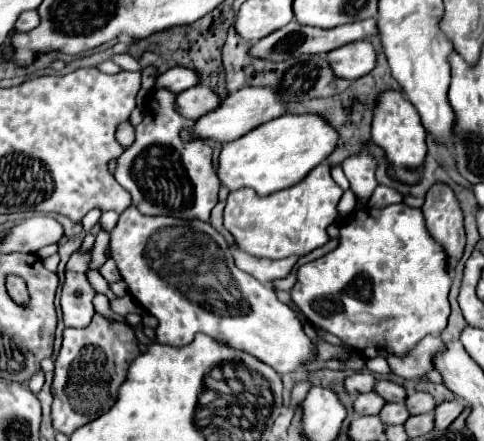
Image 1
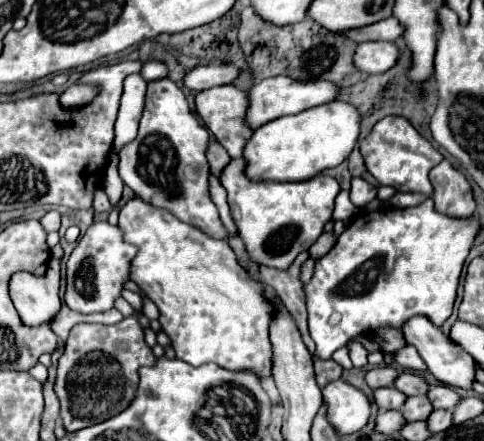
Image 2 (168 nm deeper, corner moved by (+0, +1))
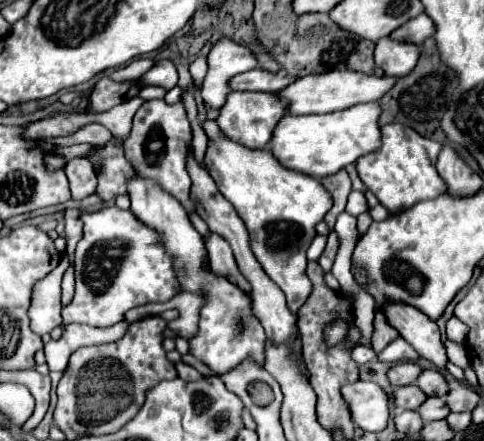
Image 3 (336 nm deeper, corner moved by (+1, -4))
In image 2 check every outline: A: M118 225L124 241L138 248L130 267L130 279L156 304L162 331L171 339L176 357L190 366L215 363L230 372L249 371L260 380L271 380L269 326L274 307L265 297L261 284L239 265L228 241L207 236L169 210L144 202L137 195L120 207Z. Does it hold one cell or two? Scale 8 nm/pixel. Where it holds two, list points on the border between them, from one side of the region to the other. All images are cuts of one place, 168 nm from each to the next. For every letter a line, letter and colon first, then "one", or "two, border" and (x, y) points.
A: one

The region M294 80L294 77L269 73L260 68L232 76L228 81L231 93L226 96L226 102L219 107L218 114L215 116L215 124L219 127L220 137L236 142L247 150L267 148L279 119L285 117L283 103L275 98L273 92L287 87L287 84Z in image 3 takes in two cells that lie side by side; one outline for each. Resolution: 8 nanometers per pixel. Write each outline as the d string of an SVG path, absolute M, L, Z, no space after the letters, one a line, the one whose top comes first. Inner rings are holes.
M254 68L251 71L232 76L228 81L228 86L231 91L255 91L273 94L273 92L287 87L287 84L294 80L294 77Z
M231 91L226 102L219 107L215 124L219 127L220 137L236 142L247 150L267 148L272 132L279 119L285 117L283 103L274 94L255 91Z

